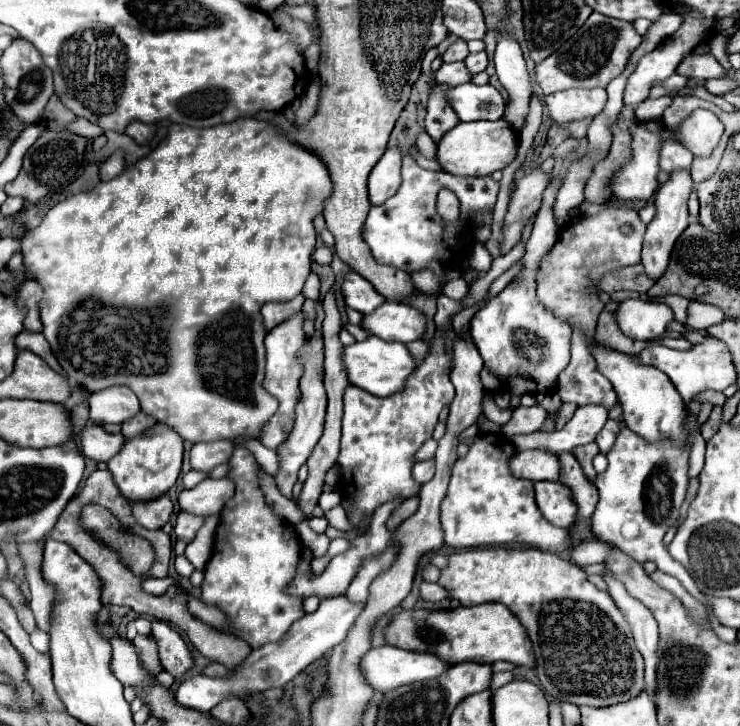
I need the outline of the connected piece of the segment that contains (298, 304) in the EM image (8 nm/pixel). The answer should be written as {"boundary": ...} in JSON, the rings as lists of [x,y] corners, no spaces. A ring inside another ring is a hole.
{"boundary":[[[295,296],[293,300],[287,302],[269,302],[261,308],[263,320],[265,320],[265,328],[271,330],[275,326],[279,326],[281,322],[285,322],[287,318],[293,318],[293,314],[299,314],[303,308],[303,296]]]}

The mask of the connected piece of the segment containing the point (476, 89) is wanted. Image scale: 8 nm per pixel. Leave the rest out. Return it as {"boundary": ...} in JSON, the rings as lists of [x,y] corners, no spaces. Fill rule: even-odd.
{"boundary":[[[461,84],[449,92],[449,100],[453,102],[453,110],[457,112],[461,122],[499,120],[505,110],[503,96],[491,84]]]}

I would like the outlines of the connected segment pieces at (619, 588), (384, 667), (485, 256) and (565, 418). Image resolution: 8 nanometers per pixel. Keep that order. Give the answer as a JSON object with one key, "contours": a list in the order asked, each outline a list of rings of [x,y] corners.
{"contours":[[[[603,572],[603,578],[609,586],[609,594],[615,600],[615,604],[625,612],[629,624],[631,624],[631,632],[637,644],[637,650],[641,652],[641,656],[645,658],[645,692],[655,696],[657,692],[657,646],[659,646],[659,630],[657,630],[657,622],[651,614],[651,610],[647,606],[643,606],[637,598],[629,596],[625,586],[621,582],[617,582],[615,578],[611,578],[609,572]]],[[[387,644],[379,646],[379,648],[371,648],[367,654],[363,654],[363,658],[359,662],[359,670],[361,670],[365,682],[379,694],[395,690],[397,686],[403,686],[403,684],[413,684],[413,682],[423,682],[423,680],[435,678],[437,674],[443,674],[447,668],[449,668],[449,664],[439,662],[439,658],[433,654],[417,654],[417,652],[401,650],[401,648],[387,646]]],[[[475,242],[473,244],[473,250],[471,250],[471,254],[469,254],[469,266],[473,268],[473,270],[483,270],[483,272],[487,272],[489,268],[491,268],[491,262],[493,262],[493,258],[491,258],[491,254],[485,250],[485,246],[481,244],[481,242]]],[[[563,404],[561,408],[559,408],[559,412],[557,412],[557,430],[559,428],[563,428],[567,422],[569,422],[569,418],[571,418],[571,414],[577,410],[577,406],[575,404]]]]}

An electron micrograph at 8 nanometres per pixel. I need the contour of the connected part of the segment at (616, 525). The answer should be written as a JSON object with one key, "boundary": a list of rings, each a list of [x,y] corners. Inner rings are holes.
{"boundary":[[[623,428],[607,454],[607,470],[599,474],[595,482],[595,486],[599,488],[599,504],[593,513],[593,532],[599,536],[599,540],[621,548],[625,554],[641,564],[653,560],[661,572],[675,576],[689,590],[689,594],[693,594],[699,602],[705,602],[705,594],[701,594],[689,572],[675,562],[675,558],[663,544],[663,536],[675,524],[679,508],[685,500],[689,484],[689,446],[689,438],[681,444],[647,444],[643,438]]]}

